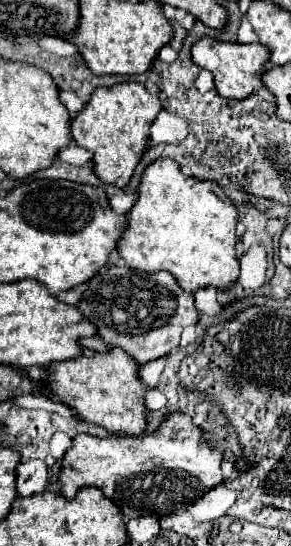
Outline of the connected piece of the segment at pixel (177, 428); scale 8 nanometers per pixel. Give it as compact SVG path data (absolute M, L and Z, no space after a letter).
M181 412L165 414L165 420L161 426L147 434L147 436L111 436L111 438L95 438L89 434L77 434L73 438L71 448L63 454L61 460L61 472L59 472L59 492L71 500L79 488L83 486L95 486L99 488L109 500L115 502L115 506L121 510L125 520L137 518L137 516L155 516L161 518L169 516L177 510L187 508L193 500L201 498L207 490L223 482L221 474L221 460L223 454L207 444L201 444L205 440L203 432L193 426L191 418Z

